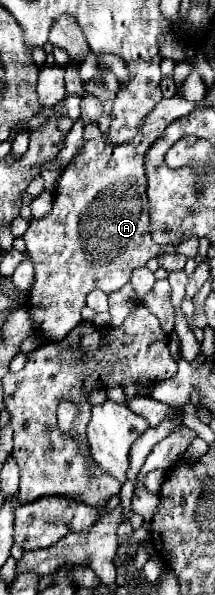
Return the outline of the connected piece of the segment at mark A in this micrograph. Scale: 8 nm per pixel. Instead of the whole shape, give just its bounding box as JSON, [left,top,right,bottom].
[22,96,194,340]

